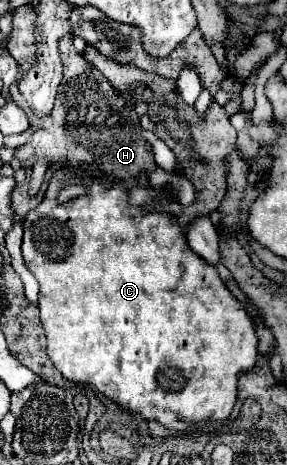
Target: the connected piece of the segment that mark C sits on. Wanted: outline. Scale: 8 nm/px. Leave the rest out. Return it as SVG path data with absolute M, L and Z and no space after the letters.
M60 170L52 176L52 182L46 190L44 200L38 204L38 208L30 210L24 218L24 242L22 252L28 270L34 274L34 278L40 284L38 294L38 308L40 308L40 322L46 334L46 354L52 360L52 364L60 370L60 374L66 380L74 382L88 382L94 384L106 398L116 402L118 406L126 408L134 416L140 416L142 420L150 422L156 420L162 426L178 432L190 430L192 422L200 420L226 420L236 404L236 392L238 392L238 376L242 372L250 372L256 364L258 356L258 336L254 332L254 324L250 316L246 314L246 308L238 298L232 296L232 292L224 286L224 282L218 278L218 272L212 264L202 260L198 254L190 250L186 244L184 230L178 226L176 218L168 212L142 212L140 206L132 206L128 202L128 190L116 182L102 180L94 176L94 182L88 184L88 194L80 196L76 200L70 200L66 204L58 202L58 194L66 184L78 182L72 172Z

